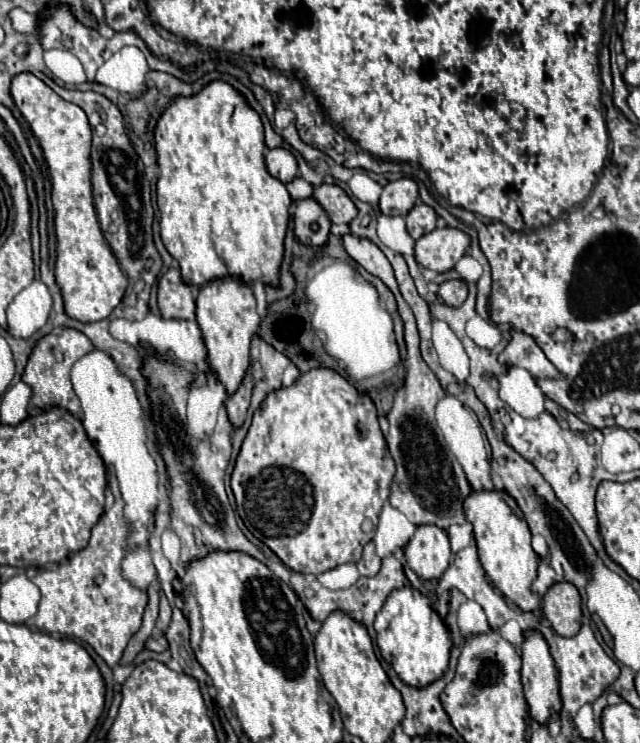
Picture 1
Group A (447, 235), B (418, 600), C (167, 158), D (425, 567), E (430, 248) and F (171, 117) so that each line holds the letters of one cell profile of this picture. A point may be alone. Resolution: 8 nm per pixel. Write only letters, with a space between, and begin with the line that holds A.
A E
B
C F
D

